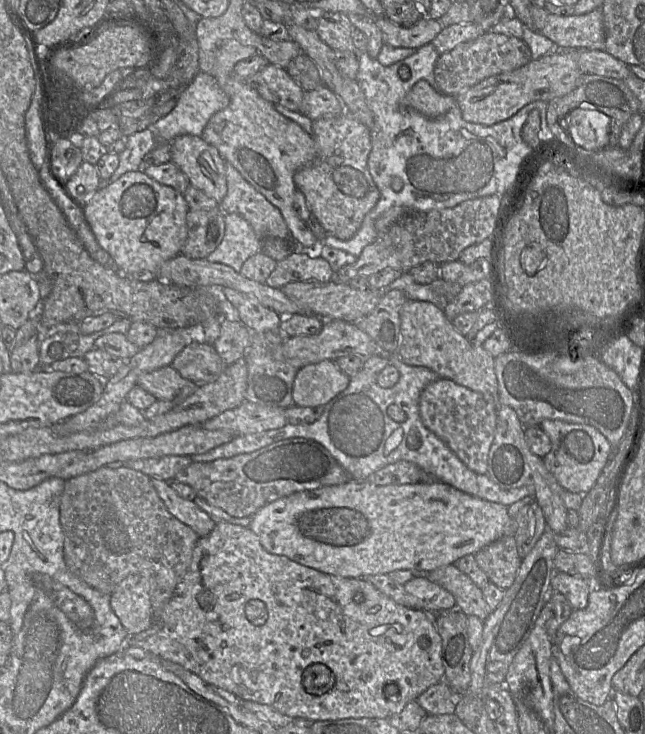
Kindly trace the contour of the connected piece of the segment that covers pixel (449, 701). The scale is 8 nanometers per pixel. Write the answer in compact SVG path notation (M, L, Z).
M443 680L429 687L417 701L428 715L455 714L458 694Z

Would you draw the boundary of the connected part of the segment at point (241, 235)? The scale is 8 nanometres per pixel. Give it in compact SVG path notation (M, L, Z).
M226 213L224 218L223 240L207 257L207 260L227 265L240 273L245 261L261 252L261 240L250 224L240 215Z

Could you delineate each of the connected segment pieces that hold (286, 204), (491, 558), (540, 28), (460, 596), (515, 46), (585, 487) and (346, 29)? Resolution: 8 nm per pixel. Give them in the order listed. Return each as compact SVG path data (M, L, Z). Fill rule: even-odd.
M234 39L225 40L219 46L211 74L230 101L227 107L215 113L208 121L201 138L214 146L226 162L233 165L258 192L280 210L296 246L302 250L316 250L321 241L294 208L294 193L297 190L294 173L314 160L316 143L312 135L279 113L273 103L261 97L254 85L236 76L235 65L256 54L259 54L256 48L242 45Z
M503 536L474 556L491 583L503 590L512 586L522 562L514 537Z
M533 4L530 12L536 32L550 39L555 46L604 51L602 7L583 15L558 16Z
M454 564L433 570L425 577L449 591L456 600L456 608L467 616L477 616L485 621L490 615L482 589Z
M485 31L475 39L462 42L438 56L434 67L436 90L441 94L456 97L484 79L516 70L530 60L530 50L521 39Z
M546 419L539 427L551 441L551 450L542 458L546 468L564 490L586 495L595 485L611 456L612 445L599 430L586 424Z
M325 12L319 19L316 33L334 51L355 51L351 38L352 24L342 12Z

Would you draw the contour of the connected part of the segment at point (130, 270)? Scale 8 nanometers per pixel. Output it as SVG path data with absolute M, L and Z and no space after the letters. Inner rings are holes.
M143 171L126 172L113 182L102 180L102 187L81 206L98 244L112 257L118 272L134 279L142 281L157 279L161 265L181 254L188 237L186 215L189 207L184 194L157 182Z

